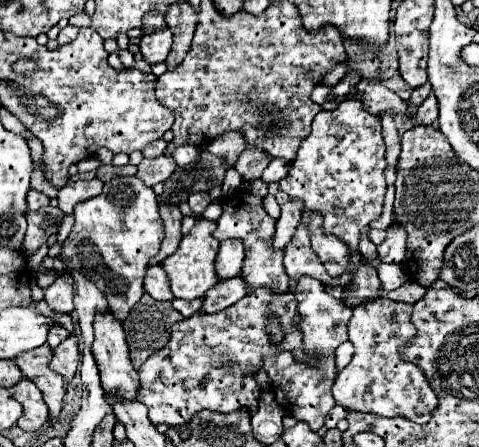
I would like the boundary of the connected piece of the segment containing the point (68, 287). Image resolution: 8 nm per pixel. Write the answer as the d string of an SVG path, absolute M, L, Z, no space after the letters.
M60 274L60 276L54 280L54 284L44 290L44 300L48 302L50 310L54 310L54 312L64 312L64 314L72 314L72 312L74 312L72 286L74 286L72 276Z

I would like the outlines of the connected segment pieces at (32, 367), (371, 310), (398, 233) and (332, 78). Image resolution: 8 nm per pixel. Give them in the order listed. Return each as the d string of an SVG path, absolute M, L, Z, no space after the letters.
M42 344L40 348L32 352L24 352L14 358L16 366L22 370L22 374L32 380L38 390L44 394L44 402L50 410L50 424L54 426L60 418L60 410L64 404L64 384L62 378L48 368L48 360L52 358L52 350L48 344Z
M378 298L366 306L356 306L352 322L348 324L348 338L354 344L352 362L338 374L332 394L336 404L350 410L372 412L380 416L406 416L414 422L426 422L438 404L434 390L422 368L404 360L400 348L416 338L416 326L410 320L412 304Z
M392 224L386 230L386 240L378 246L378 254L382 262L402 262L406 254L406 230L402 224Z
M348 62L346 64L340 64L340 66L336 66L336 68L332 68L326 76L324 76L324 80L322 80L322 84L328 84L328 86L334 86L336 82L340 82L342 80L342 76L348 72L350 68L348 68Z

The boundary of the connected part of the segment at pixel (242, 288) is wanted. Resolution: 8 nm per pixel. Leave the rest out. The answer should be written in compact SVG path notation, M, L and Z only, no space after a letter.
M236 276L230 280L220 280L212 290L206 292L202 312L208 312L208 314L220 312L220 310L232 306L234 302L238 302L244 294L248 294L248 284L242 276Z

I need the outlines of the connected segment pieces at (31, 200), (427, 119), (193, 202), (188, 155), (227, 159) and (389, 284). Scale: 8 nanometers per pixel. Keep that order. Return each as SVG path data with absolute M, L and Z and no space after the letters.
M30 188L30 192L28 192L28 206L30 206L30 210L40 210L40 208L44 208L48 204L50 204L48 196L44 196L42 192Z
M430 94L430 96L418 106L418 110L416 110L416 114L412 116L412 120L414 120L414 124L424 124L424 126L428 126L428 124L434 124L434 122L436 122L436 116L438 116L438 100L436 100L434 94Z
M198 192L198 194L192 194L192 196L188 198L188 204L190 204L190 208L192 208L194 214L202 214L210 202L212 202L212 200L210 200L208 192Z
M184 144L184 146L178 146L178 148L174 150L174 160L176 160L176 164L182 168L182 166L188 166L188 164L196 162L196 160L200 158L200 154L202 154L202 150L200 150L198 146Z
M228 132L228 136L220 136L220 140L212 140L212 144L206 146L206 150L208 150L210 154L214 154L214 156L218 156L218 158L224 160L226 170L234 168L240 152L242 152L244 148L246 148L244 140L240 140L240 136L236 136L234 132L232 132L232 134Z
M380 264L376 270L378 270L378 276L380 276L384 290L396 290L404 282L410 280L410 276L406 274L402 264Z

